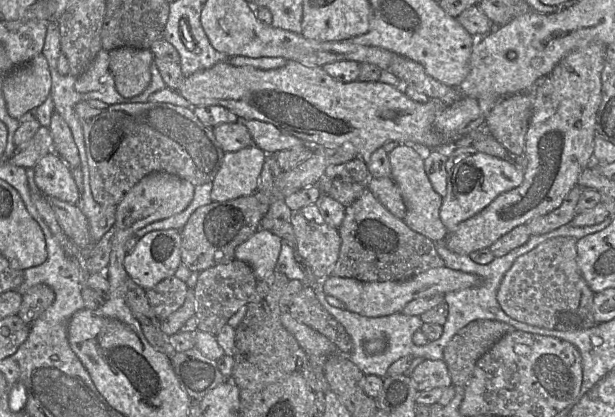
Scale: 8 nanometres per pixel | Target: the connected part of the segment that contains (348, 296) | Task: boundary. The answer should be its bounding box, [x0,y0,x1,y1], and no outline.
[323,266,481,317]

